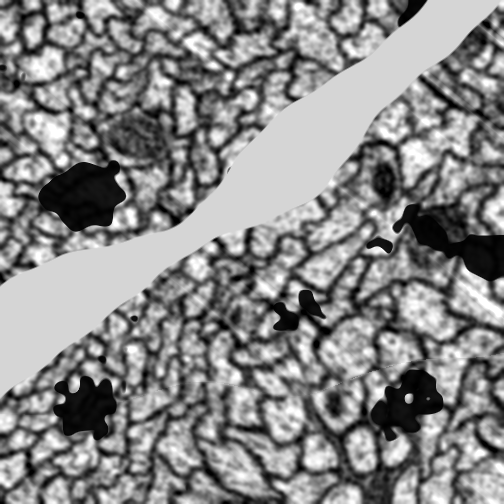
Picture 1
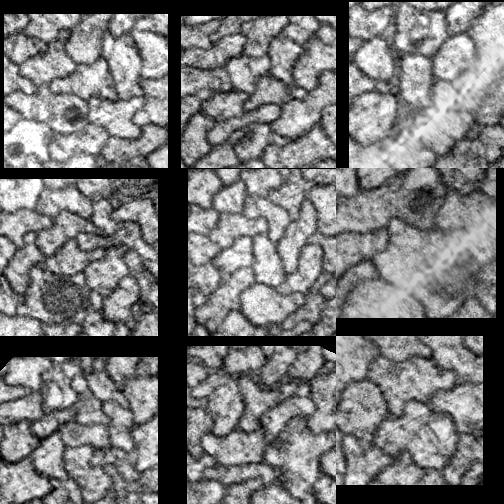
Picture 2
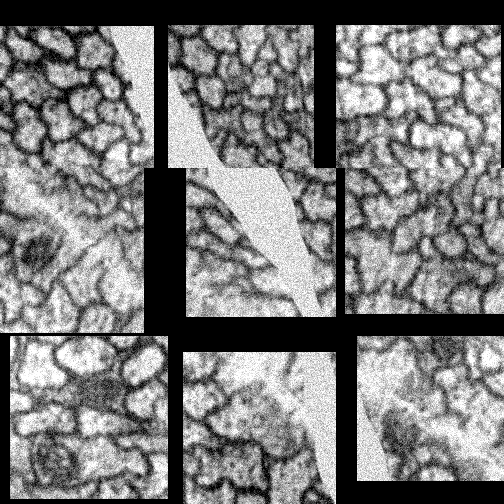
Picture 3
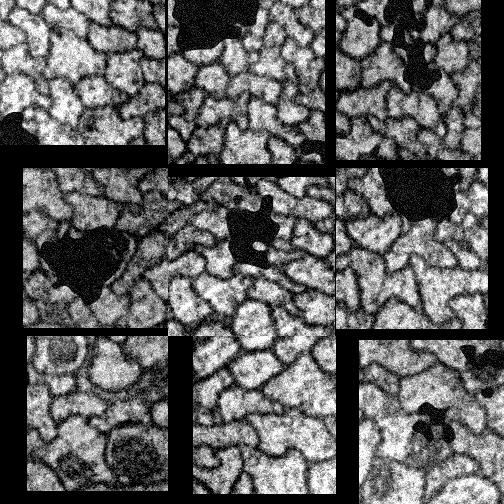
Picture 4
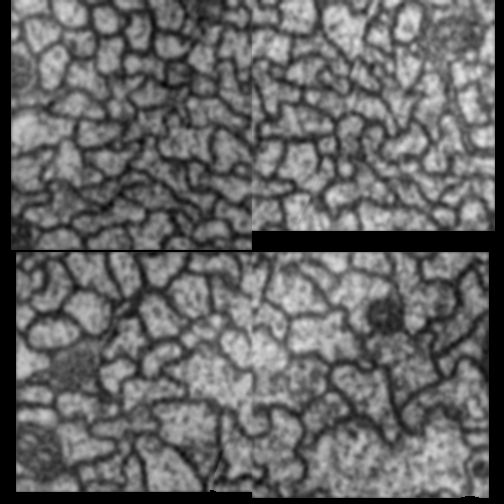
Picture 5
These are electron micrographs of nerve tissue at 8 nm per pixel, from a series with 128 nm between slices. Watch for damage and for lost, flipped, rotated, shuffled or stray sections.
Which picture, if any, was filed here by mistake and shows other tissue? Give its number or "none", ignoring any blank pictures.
none

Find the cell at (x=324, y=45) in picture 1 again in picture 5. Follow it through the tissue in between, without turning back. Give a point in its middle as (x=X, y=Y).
(x=451, y=260)

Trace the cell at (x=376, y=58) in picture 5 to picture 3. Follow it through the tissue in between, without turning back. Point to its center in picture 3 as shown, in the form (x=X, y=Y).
(x=451, y=140)

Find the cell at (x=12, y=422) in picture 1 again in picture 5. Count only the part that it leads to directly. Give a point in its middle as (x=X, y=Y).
(x=33, y=2)

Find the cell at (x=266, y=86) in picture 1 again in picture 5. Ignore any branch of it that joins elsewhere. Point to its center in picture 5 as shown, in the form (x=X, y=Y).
(x=378, y=224)

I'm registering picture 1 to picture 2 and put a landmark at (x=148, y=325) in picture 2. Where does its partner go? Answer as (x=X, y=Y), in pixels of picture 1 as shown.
(x=224, y=113)

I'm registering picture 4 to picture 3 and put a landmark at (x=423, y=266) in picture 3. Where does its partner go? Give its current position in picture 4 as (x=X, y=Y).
(x=417, y=274)

